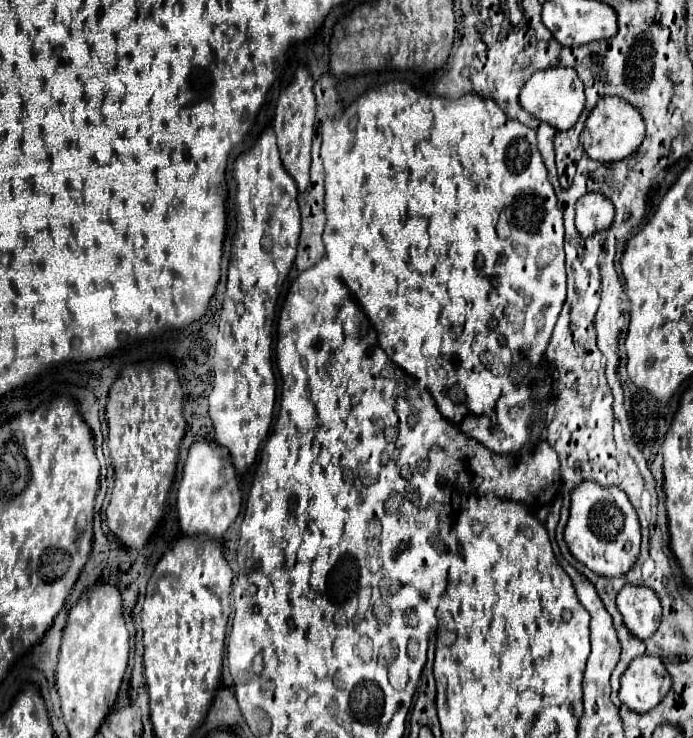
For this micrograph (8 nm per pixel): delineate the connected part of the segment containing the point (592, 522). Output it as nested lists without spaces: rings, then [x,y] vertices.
[[[596,481],[578,483],[572,489],[564,541],[570,553],[594,573],[604,577],[626,573],[640,551],[640,523],[628,495],[620,487],[602,487]]]

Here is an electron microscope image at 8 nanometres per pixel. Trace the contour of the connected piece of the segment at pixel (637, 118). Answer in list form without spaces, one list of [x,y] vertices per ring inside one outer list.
[[[612,95],[612,97],[598,101],[596,109],[590,111],[584,131],[580,135],[580,143],[586,151],[586,155],[592,157],[594,161],[612,163],[612,161],[620,161],[620,159],[632,155],[638,149],[638,145],[642,143],[644,135],[646,135],[646,127],[644,127],[644,119],[642,119],[640,111],[634,105],[630,105],[626,99]]]

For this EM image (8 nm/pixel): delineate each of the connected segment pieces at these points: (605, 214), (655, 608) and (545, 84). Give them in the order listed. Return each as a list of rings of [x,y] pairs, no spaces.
[[[586,193],[576,201],[576,229],[582,237],[608,229],[614,219],[614,205],[604,193]]]
[[[624,585],[616,595],[624,625],[636,637],[652,637],[660,625],[660,599],[646,585]]]
[[[554,67],[554,69],[542,69],[536,71],[520,89],[520,105],[540,121],[548,121],[558,131],[568,131],[580,117],[584,109],[584,85],[578,79],[576,71],[570,67]]]

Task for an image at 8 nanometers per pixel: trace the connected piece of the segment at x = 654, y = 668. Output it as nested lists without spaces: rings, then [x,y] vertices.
[[[636,657],[620,679],[620,701],[636,713],[648,713],[670,691],[672,679],[660,657]]]

